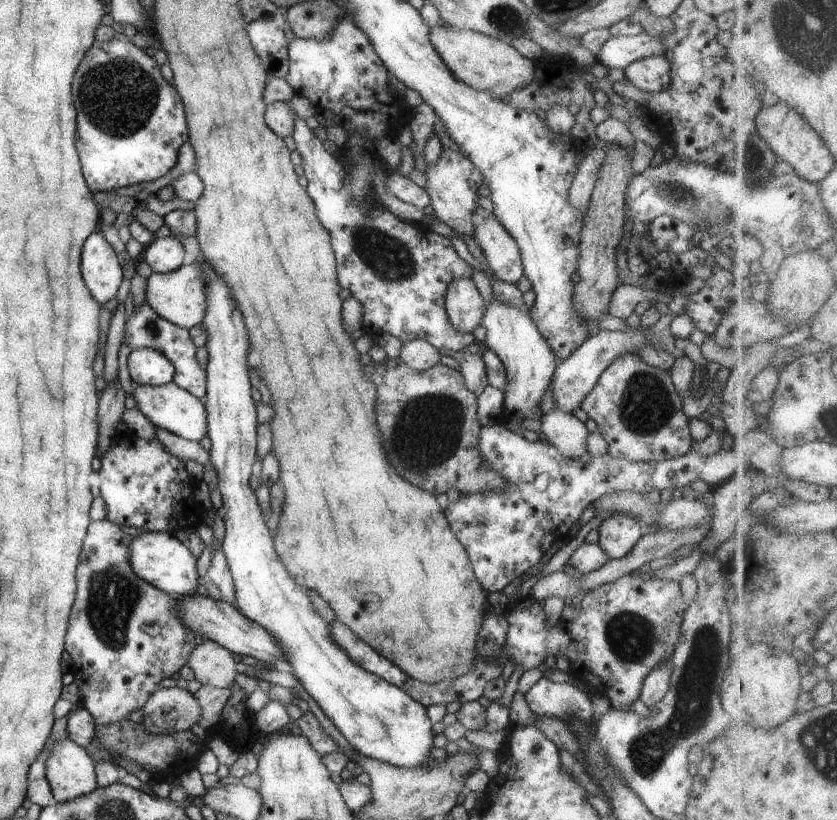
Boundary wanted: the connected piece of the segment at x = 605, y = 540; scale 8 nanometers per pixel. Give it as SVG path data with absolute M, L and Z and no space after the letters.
M614 514L602 521L599 528L597 543L609 559L626 556L640 540L644 527L636 518Z

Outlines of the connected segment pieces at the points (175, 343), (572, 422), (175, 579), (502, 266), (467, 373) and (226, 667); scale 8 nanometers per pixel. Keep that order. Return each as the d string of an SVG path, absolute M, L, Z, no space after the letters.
M145 302L142 306L135 308L130 321L128 323L126 322L123 342L125 340L128 340L131 351L136 347L150 347L160 351L175 368L173 381L180 388L192 393L196 398L201 399L205 396L208 382L206 369L202 368L196 361L197 347L192 343L188 329L164 320Z
M553 408L540 417L540 428L548 443L569 459L581 457L587 451L589 432L573 414Z
M142 531L131 540L129 546L129 563L136 576L177 598L196 592L198 585L204 582L205 579L199 579L196 573L196 561L192 551L168 533Z
M493 214L476 224L473 238L484 253L486 264L498 279L516 285L525 276L516 241Z
M440 350L440 355L448 355L460 364L460 374L464 379L465 387L476 395L477 398L485 391L489 385L486 367L481 354L463 354L454 350Z
M210 640L196 645L189 656L187 665L194 671L195 679L202 685L229 690L235 682L236 660L233 652Z

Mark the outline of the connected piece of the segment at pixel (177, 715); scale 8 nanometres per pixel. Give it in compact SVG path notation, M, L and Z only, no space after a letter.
M179 687L156 689L142 710L144 711L142 724L148 732L153 732L155 735L190 731L194 724L199 724L202 712L197 698L186 689Z

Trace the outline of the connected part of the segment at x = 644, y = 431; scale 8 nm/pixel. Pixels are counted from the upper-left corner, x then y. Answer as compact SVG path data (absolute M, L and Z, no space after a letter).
M622 353L619 354L609 365L606 370L598 377L596 386L585 396L581 404L582 410L586 412L590 420L594 420L598 427L598 432L603 436L603 439L608 445L608 454L613 457L620 457L627 461L644 461L645 463L658 462L668 460L674 457L682 456L688 451L692 450L691 446L694 444L691 432L689 431L689 419L684 411L682 411L682 398L676 392L671 374L669 371L664 371L658 367L648 365L637 354Z

